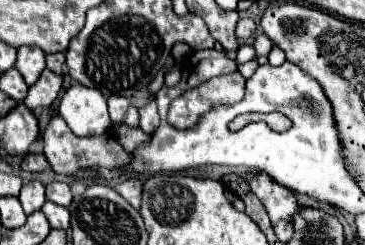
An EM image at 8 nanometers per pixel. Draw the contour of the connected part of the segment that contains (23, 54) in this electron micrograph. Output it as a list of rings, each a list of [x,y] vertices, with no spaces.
[[[20,46],[18,48],[18,60],[16,60],[16,68],[20,70],[20,74],[24,76],[26,84],[32,86],[40,72],[46,68],[44,62],[44,52],[38,46]]]

